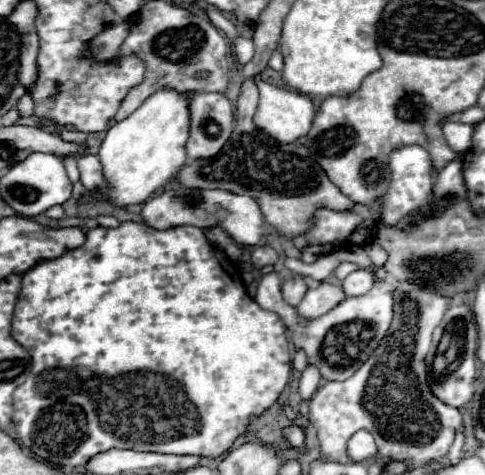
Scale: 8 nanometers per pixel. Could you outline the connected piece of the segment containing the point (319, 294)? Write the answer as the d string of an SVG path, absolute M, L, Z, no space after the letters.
M322 284L316 290L308 290L304 300L296 306L302 320L312 320L324 316L328 310L332 310L336 304L344 300L344 292L340 286Z

